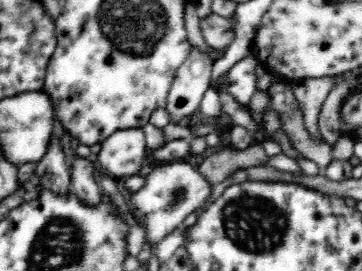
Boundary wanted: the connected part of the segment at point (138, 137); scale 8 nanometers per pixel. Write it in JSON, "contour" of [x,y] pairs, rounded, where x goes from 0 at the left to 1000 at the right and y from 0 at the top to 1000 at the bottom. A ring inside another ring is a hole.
{"contour":[[[362,472],[354,480],[320,483],[293,517],[285,517],[279,535],[282,550],[260,590],[285,635],[318,661],[381,646],[398,609],[398,594],[409,579],[395,476]]]}

